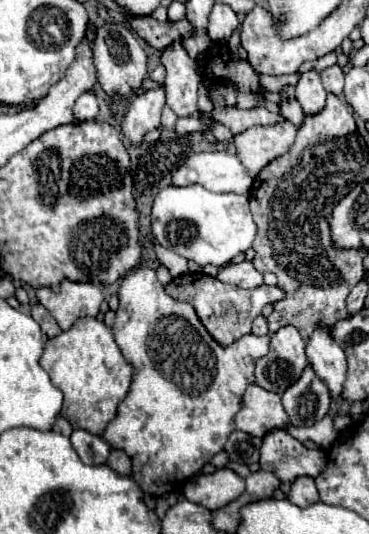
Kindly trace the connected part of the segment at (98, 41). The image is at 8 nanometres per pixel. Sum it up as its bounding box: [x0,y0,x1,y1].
[93,23,149,99]

